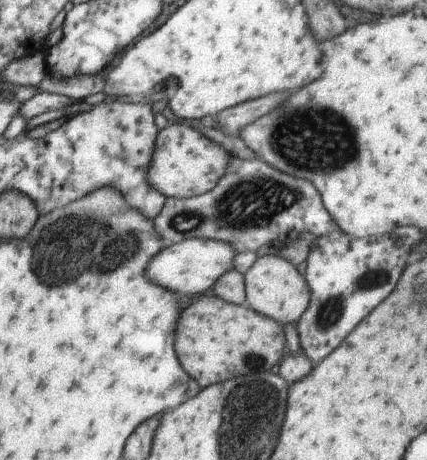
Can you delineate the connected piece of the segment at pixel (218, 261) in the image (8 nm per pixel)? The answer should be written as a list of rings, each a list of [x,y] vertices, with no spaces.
[[[188,238],[178,243],[168,244],[158,254],[151,259],[147,265],[146,275],[165,287],[184,295],[199,297],[206,293],[210,287],[218,281],[226,272],[234,270],[234,257],[237,251],[228,243],[222,240]]]

